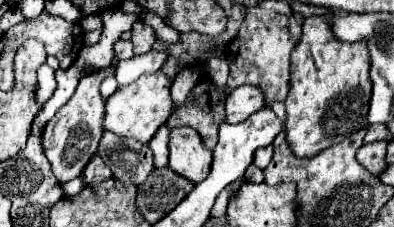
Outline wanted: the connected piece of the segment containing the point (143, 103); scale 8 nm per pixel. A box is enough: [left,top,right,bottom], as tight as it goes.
[104,70,172,142]

